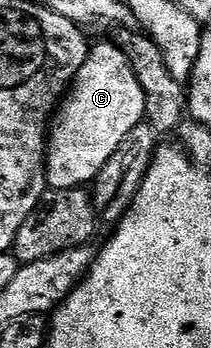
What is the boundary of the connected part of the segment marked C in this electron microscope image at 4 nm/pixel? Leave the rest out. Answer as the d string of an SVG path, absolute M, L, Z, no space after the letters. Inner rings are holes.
M106 40L99 46L89 47L80 72L74 77L68 93L63 97L50 123L46 140L46 185L51 190L76 190L93 183L94 177L104 168L106 161L130 137L132 128L146 117L146 94L132 72L132 64L116 48L113 41Z

